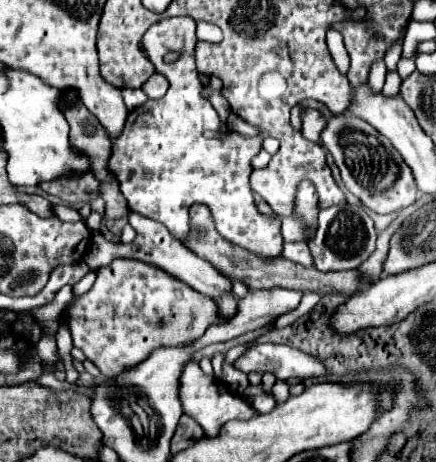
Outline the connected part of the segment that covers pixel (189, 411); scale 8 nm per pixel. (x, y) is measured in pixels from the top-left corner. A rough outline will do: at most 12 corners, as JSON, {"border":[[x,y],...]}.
{"border":[[197,364],[181,374],[181,406],[217,436],[227,420],[253,418],[249,402],[213,384]]}

